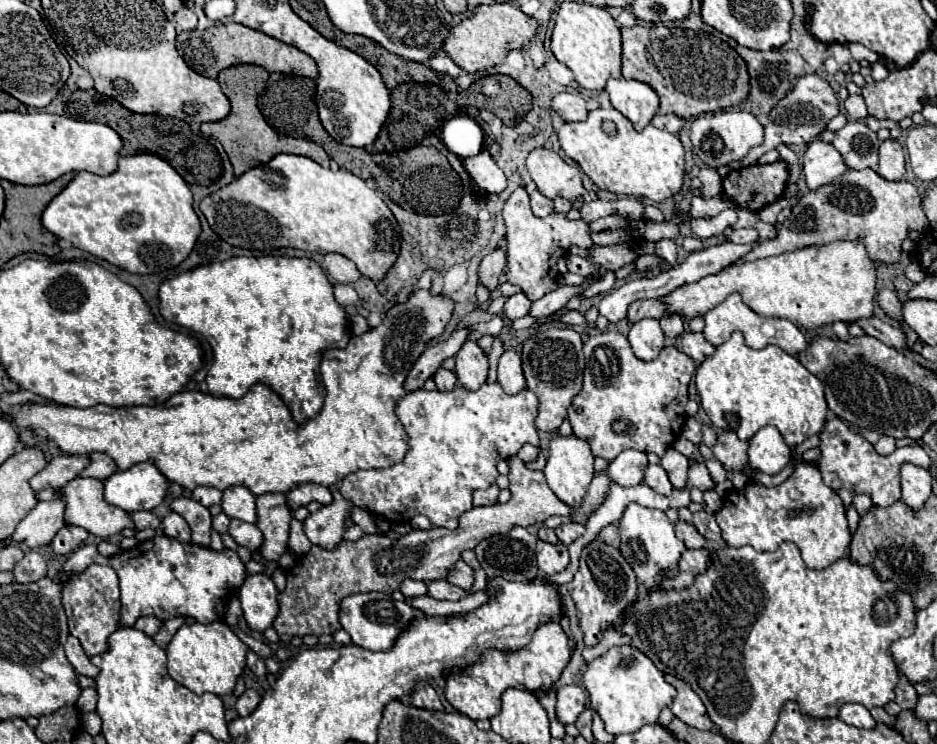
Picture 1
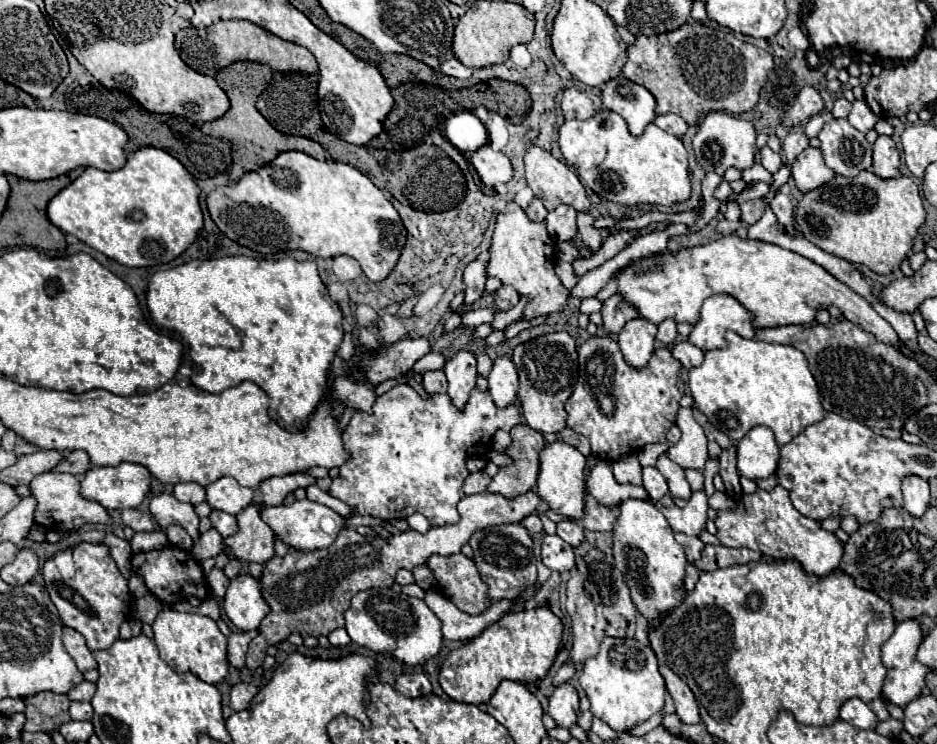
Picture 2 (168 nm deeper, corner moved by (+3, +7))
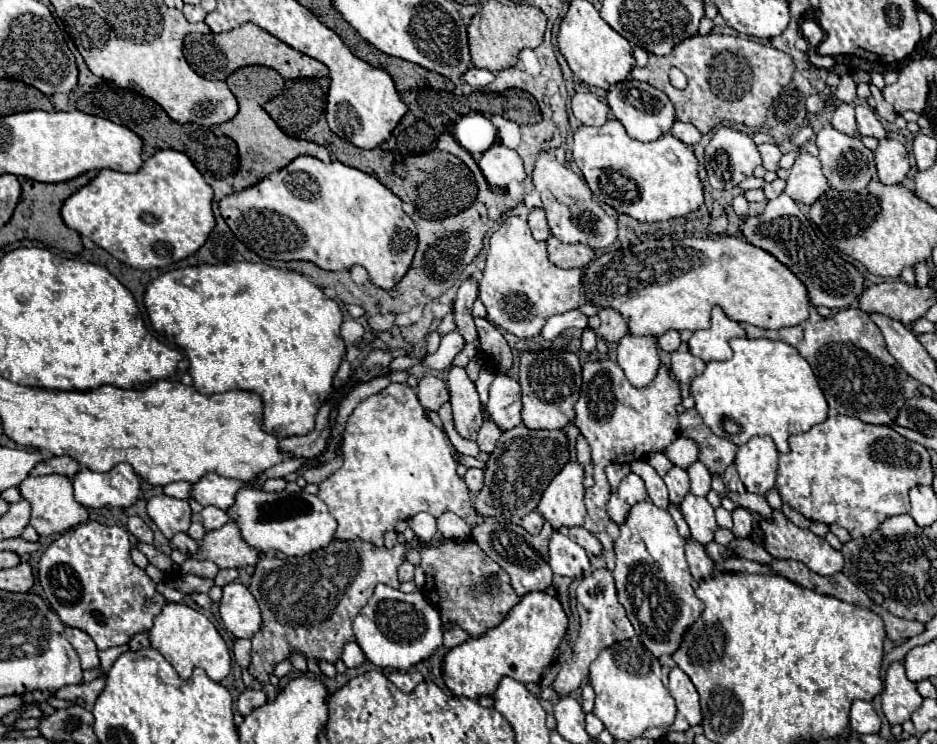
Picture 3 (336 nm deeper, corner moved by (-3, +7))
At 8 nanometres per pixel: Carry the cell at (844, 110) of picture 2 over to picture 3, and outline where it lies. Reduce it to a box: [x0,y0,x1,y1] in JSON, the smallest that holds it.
[831,103,861,137]

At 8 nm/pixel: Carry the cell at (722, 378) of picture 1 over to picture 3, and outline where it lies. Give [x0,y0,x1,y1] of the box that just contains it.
[691,339,827,453]

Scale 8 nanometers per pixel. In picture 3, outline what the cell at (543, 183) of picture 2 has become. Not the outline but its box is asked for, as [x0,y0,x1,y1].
[533,153,617,249]

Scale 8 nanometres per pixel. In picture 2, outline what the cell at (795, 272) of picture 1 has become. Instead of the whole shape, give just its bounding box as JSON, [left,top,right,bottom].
[615,235,901,349]

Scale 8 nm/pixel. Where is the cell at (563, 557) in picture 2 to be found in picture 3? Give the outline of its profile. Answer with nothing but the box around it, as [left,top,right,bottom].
[549,531,591,579]

